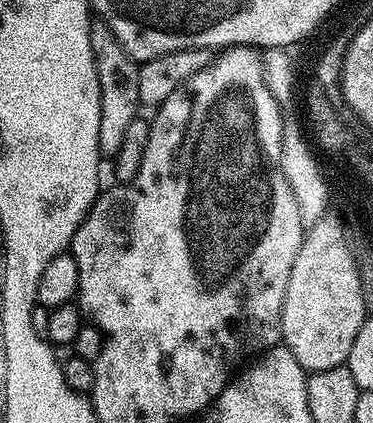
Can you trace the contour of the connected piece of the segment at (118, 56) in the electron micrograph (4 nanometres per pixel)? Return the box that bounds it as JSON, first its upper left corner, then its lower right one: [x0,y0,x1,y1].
[90,19,139,159]

